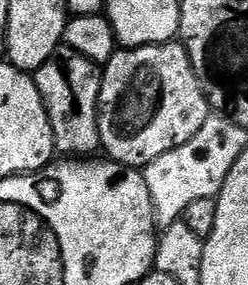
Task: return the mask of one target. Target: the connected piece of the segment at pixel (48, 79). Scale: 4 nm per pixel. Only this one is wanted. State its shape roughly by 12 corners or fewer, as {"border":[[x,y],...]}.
{"border":[[63,45],[34,72],[61,156],[101,150],[101,68]]}

